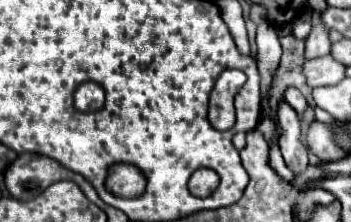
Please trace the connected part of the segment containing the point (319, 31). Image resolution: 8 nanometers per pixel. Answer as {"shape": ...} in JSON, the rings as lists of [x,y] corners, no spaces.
{"shape":[[[318,23],[318,25],[312,27],[312,33],[308,35],[306,45],[304,45],[306,59],[310,59],[310,57],[322,57],[322,55],[328,55],[330,53],[328,31],[330,29],[324,23]]]}

